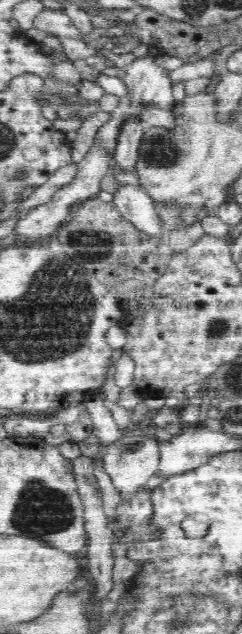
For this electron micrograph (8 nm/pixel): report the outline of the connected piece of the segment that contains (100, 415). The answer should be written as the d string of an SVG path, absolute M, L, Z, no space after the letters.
M92 393L85 399L85 405L93 421L91 435L96 437L94 440L98 443L96 447L107 447L121 439L123 431L119 430L111 411L105 406L105 403L99 396Z

